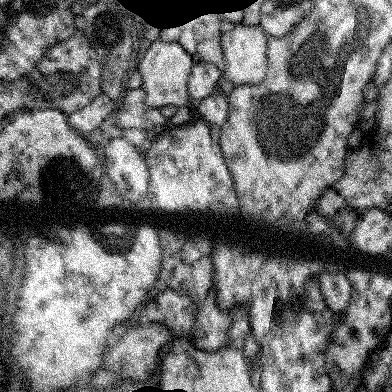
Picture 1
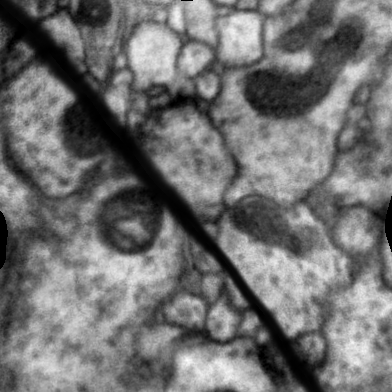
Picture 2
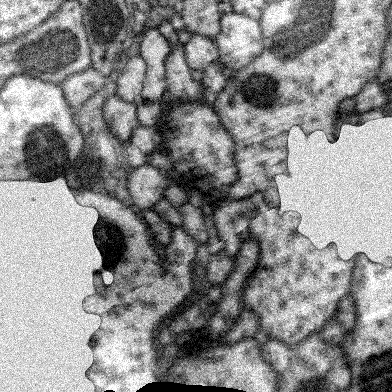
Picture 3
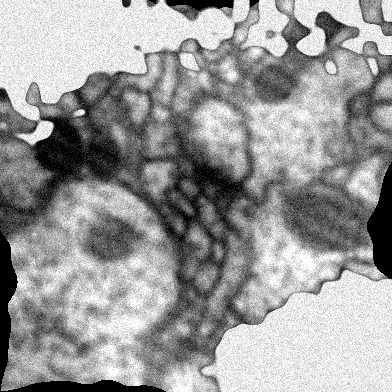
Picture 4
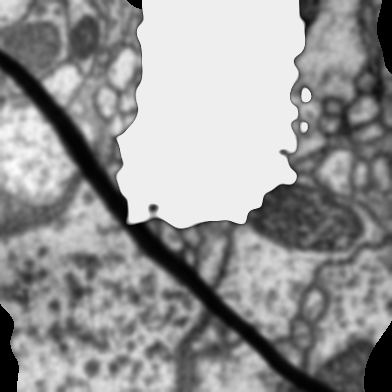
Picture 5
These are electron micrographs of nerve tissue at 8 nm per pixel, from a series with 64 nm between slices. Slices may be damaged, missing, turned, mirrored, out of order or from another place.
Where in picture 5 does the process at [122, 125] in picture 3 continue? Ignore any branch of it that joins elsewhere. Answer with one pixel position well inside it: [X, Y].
[107, 101]

